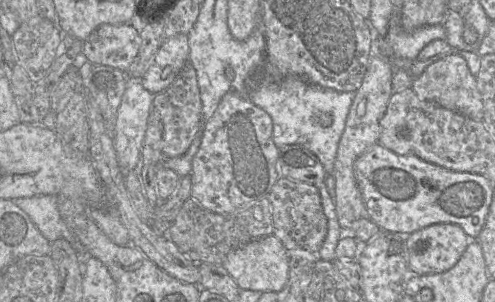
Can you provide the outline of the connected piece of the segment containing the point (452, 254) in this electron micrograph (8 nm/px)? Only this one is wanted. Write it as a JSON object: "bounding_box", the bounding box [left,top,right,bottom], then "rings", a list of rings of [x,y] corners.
{"bounding_box":[405,223,470,274],"rings":[[[438,223],[406,235],[405,246],[410,273],[436,274],[451,269],[470,242],[457,224]]]}

